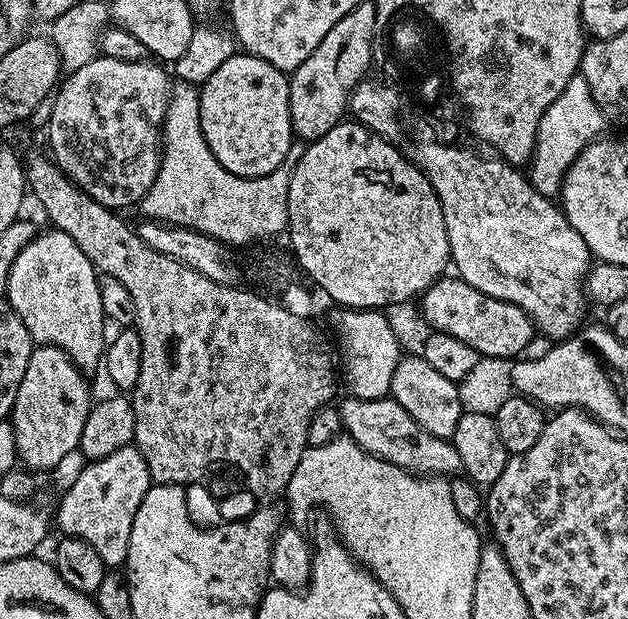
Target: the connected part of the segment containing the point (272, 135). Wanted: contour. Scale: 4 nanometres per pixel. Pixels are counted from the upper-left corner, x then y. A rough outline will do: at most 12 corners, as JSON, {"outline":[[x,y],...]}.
{"outline":[[236,51],[201,85],[201,131],[225,171],[289,155],[288,74]]}

